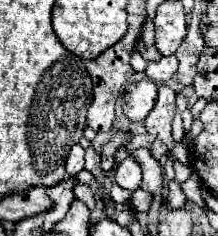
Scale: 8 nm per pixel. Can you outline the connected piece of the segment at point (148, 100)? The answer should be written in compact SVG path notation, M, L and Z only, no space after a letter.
M139 80L125 86L123 92L123 112L131 122L143 122L147 114L153 110L157 100L157 84L149 80Z

